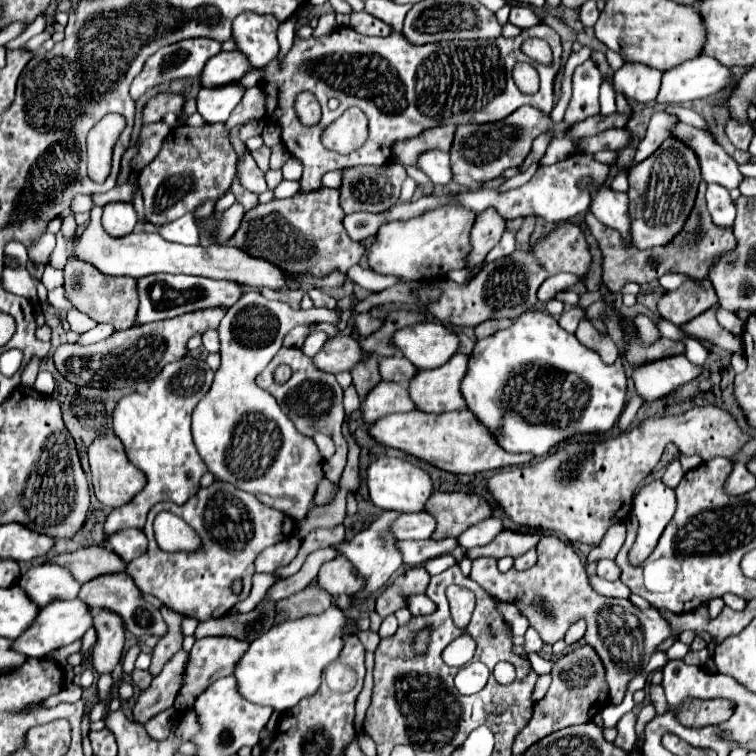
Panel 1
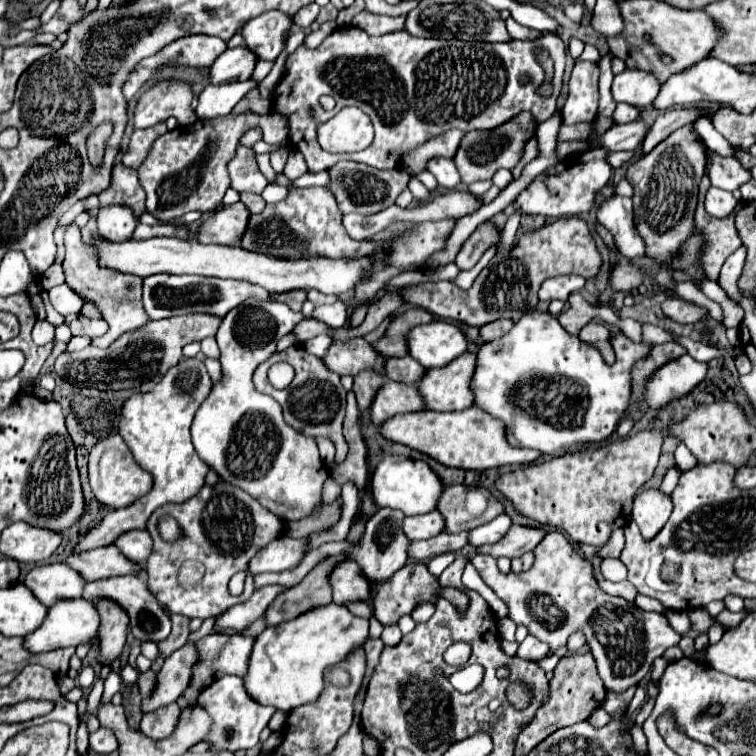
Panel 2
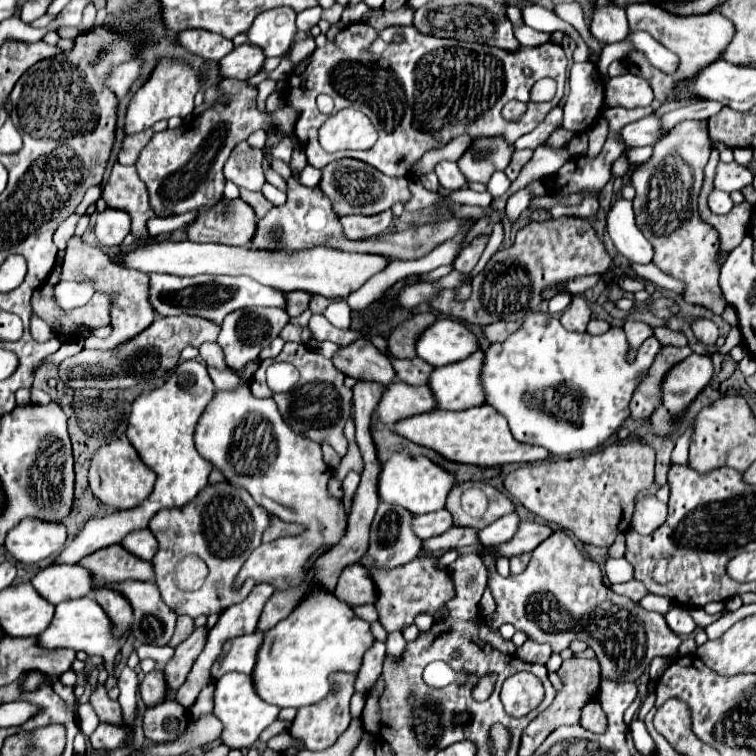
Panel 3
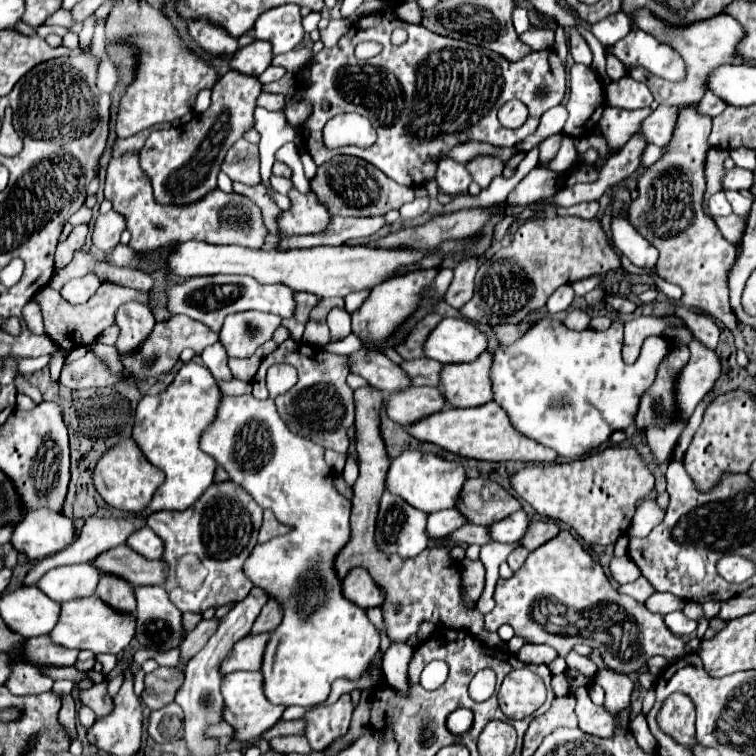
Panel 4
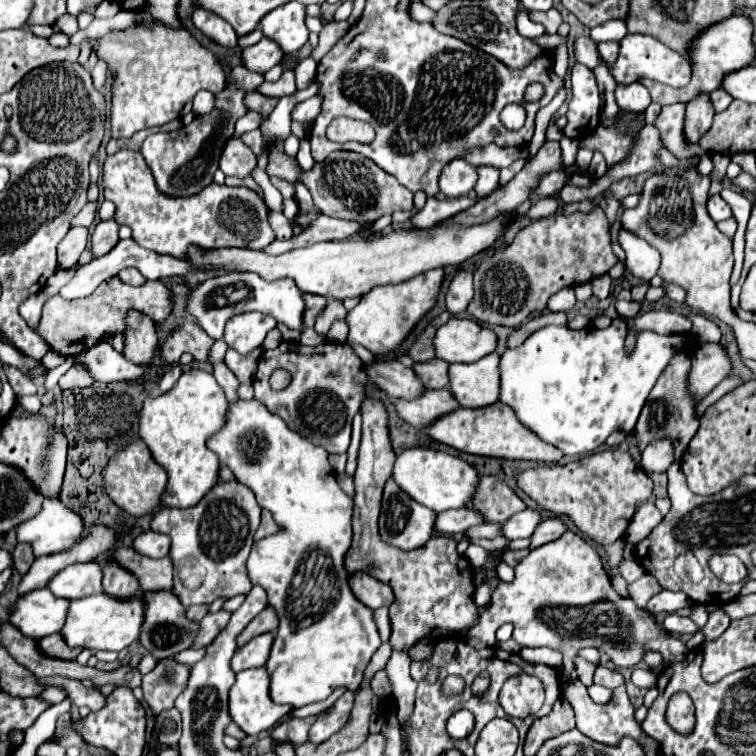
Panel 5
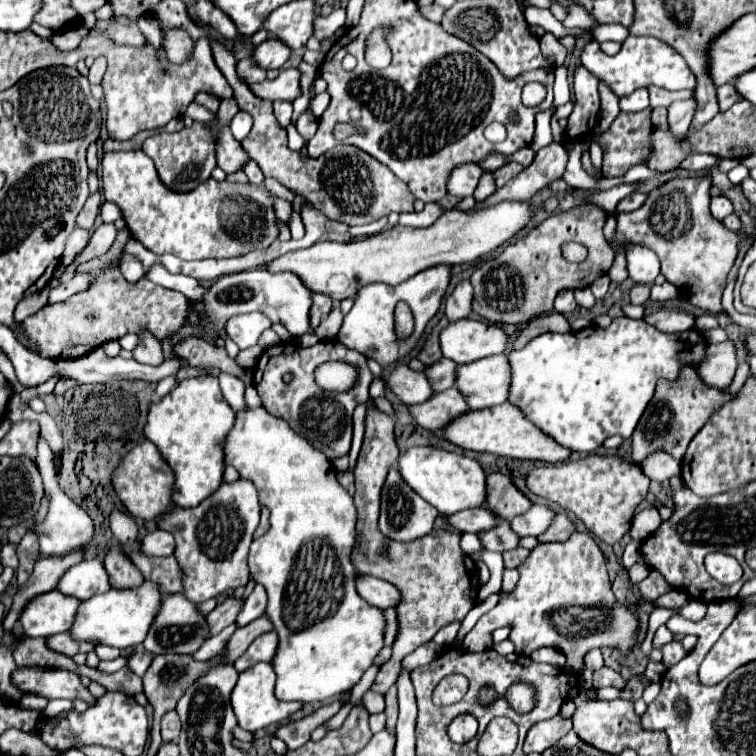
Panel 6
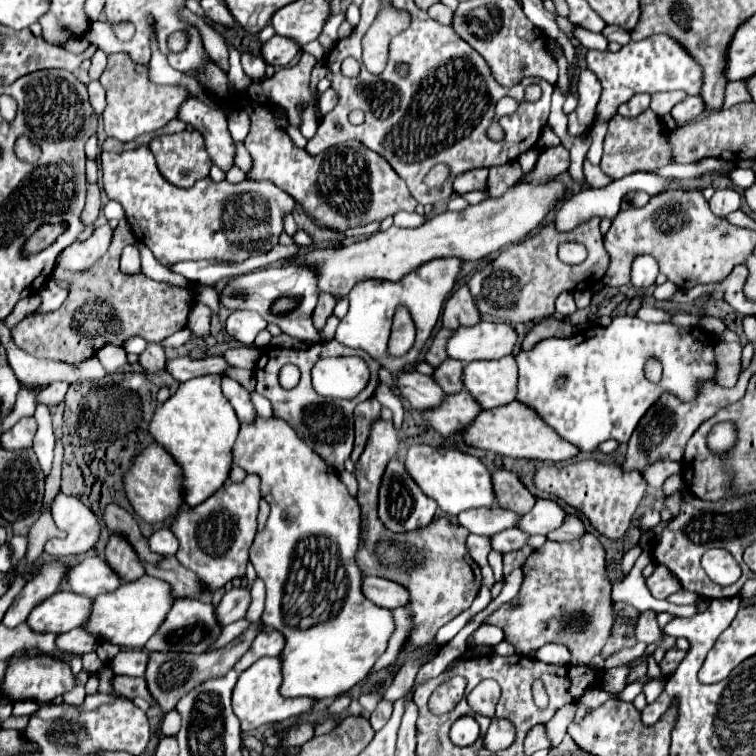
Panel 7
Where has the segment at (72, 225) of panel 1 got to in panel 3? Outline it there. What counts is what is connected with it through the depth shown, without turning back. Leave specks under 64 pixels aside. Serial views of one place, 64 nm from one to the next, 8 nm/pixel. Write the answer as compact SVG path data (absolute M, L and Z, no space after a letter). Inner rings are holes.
M72 236L66 246L66 256L61 264L60 280L72 280L72 282L92 282L96 292L112 294L112 306L110 306L110 326L112 332L108 338L86 338L86 348L96 348L96 350L110 350L122 344L122 340L130 340L130 336L136 336L144 328L148 328L154 322L154 312L146 300L146 288L148 288L148 276L142 276L142 272L126 270L118 264L114 264L102 248L94 248L82 242L82 238Z

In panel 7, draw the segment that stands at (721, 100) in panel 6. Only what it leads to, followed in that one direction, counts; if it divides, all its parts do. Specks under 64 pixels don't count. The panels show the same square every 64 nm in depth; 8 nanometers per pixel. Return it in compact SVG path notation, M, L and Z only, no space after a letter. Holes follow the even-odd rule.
M728 82L726 84L726 96L724 96L724 108L730 108L738 102L750 102L750 94L746 92L746 82Z

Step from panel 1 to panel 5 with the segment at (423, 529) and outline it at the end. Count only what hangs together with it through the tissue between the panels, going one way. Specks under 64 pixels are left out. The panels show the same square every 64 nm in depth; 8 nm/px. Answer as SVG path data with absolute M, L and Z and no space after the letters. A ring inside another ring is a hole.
M458 508L458 510L446 510L440 512L434 520L434 530L442 536L456 536L466 532L466 528L474 526L474 524L482 524L482 516L474 510L466 510L466 508Z

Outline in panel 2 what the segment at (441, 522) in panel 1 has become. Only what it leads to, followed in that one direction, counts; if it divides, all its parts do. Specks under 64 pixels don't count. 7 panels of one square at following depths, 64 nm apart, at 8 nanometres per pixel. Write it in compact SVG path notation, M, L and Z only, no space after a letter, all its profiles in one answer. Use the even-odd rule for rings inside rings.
M450 486L438 498L436 510L444 516L444 532L450 532L450 534L464 532L464 530L468 532L468 530L474 530L476 526L482 526L482 524L494 520L498 514L504 512L502 504L494 496L488 496L486 512L480 516L472 516L472 514L468 514L464 500L466 500L464 486ZM460 488L462 488L462 494L460 494Z

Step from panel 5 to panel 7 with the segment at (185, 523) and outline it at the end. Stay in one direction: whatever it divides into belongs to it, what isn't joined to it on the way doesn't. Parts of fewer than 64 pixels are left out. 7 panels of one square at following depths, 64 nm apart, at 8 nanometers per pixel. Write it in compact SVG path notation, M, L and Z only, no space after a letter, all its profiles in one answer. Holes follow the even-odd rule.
M246 476L242 482L226 482L216 494L196 508L180 508L174 516L170 530L180 542L176 558L182 566L190 568L206 592L224 588L234 578L246 576L248 550L256 536L256 516L260 502L258 476Z

